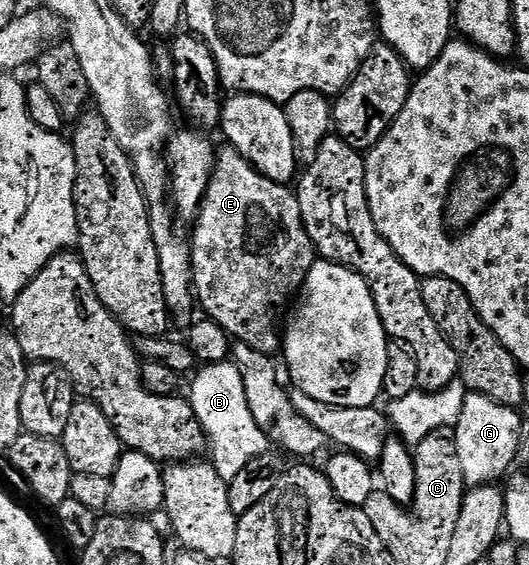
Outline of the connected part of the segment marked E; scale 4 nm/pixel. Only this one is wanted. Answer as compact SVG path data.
M225 145L222 148L217 151L217 162L213 164L214 173L209 182L209 188L205 194L205 199L201 203L201 209L197 212L197 218L192 224L192 227L194 226L193 241L191 240L192 290L195 292L195 299L199 307L201 303L202 309L206 311L204 314L211 317L236 342L242 343L243 345L251 345L251 349L259 349L259 353L263 353L264 355L276 356L283 347L283 331L279 323L277 327L277 318L280 317L281 310L285 306L288 308L294 302L298 292L304 288L307 273L312 269L315 262L315 248L311 237L307 233L307 229L303 225L303 217L299 209L296 190L292 186L271 181L263 173L259 173L234 147Z

